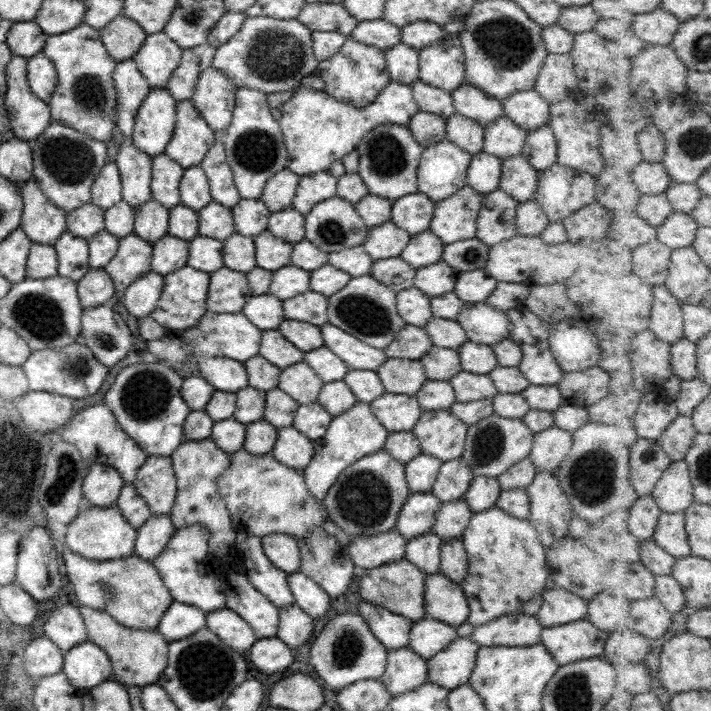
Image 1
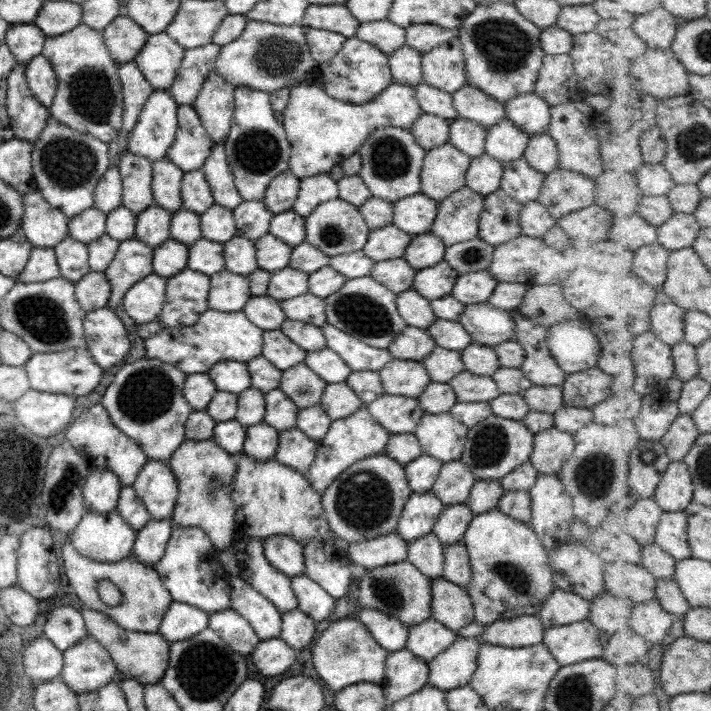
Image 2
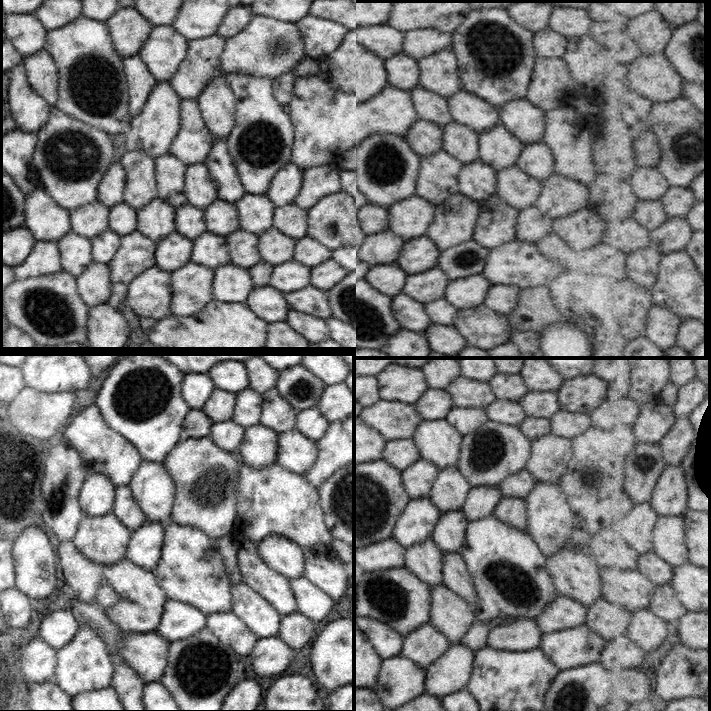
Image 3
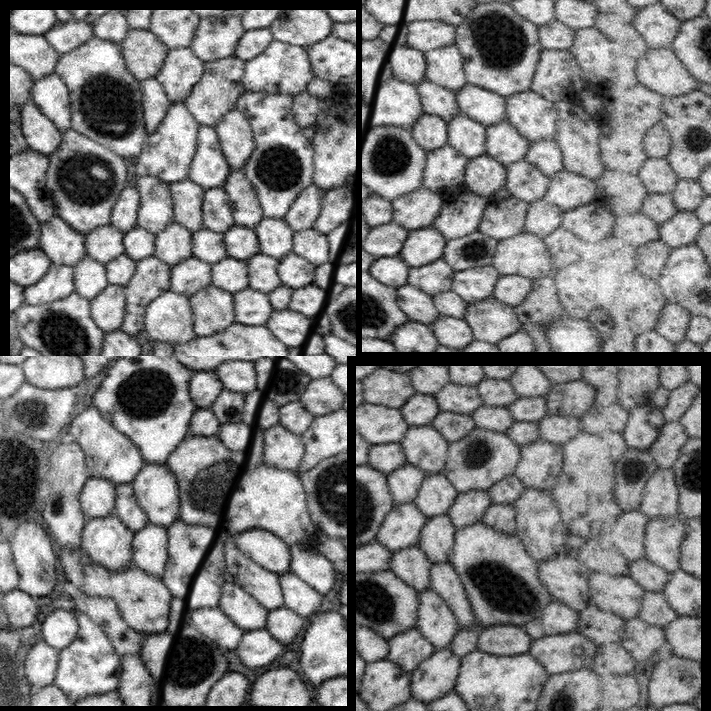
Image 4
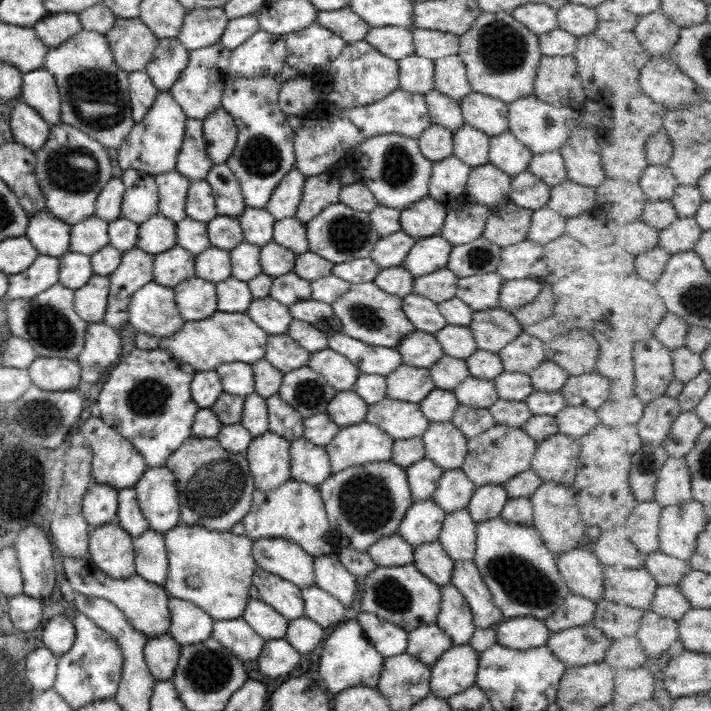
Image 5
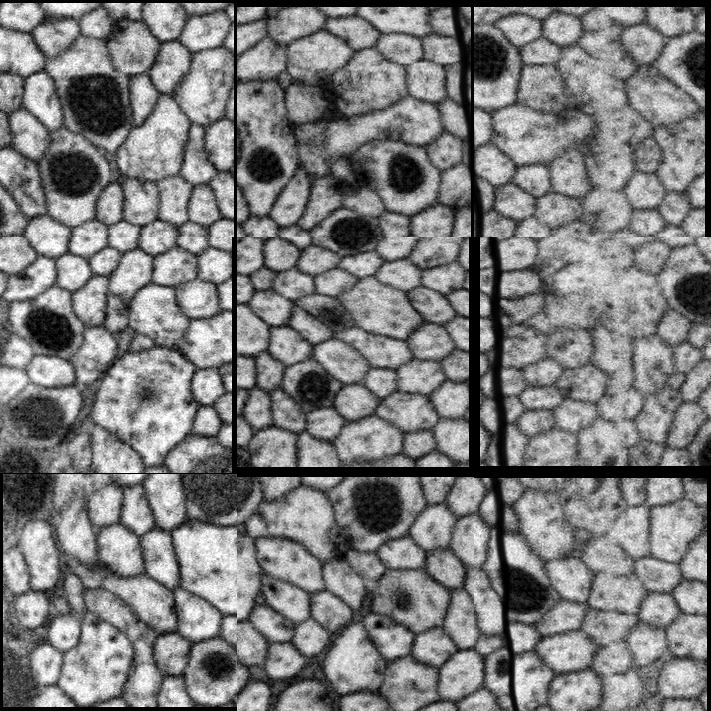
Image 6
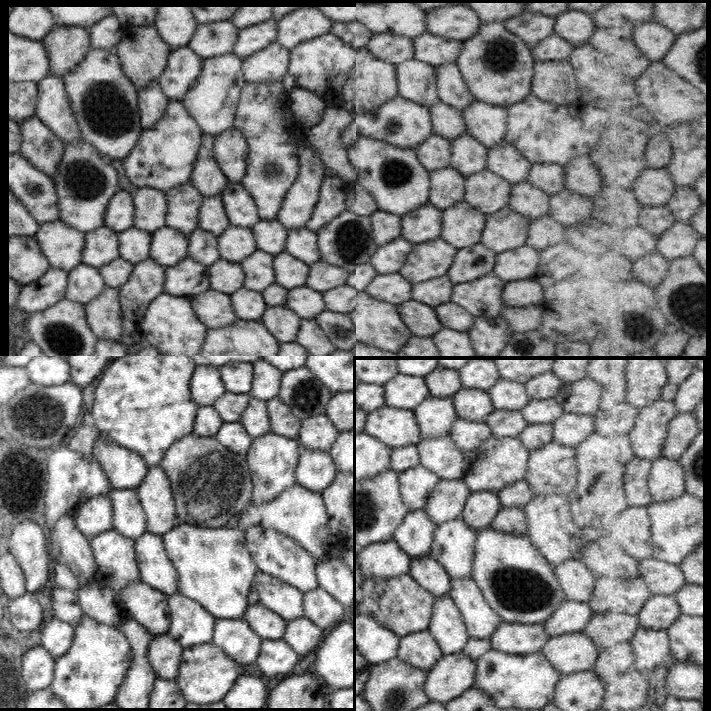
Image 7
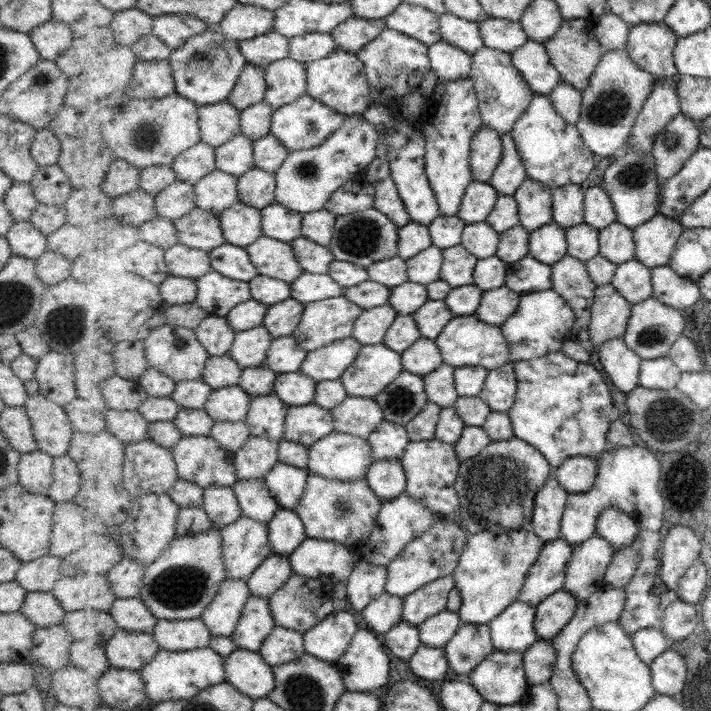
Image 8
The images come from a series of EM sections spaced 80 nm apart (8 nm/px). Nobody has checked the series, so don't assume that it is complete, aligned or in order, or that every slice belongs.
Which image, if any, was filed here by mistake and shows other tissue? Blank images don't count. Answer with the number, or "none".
none

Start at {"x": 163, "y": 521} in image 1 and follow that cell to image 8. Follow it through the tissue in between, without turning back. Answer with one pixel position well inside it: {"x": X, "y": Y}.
{"x": 546, "y": 576}

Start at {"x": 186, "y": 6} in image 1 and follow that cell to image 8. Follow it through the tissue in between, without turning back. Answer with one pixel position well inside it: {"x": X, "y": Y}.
{"x": 503, "y": 35}

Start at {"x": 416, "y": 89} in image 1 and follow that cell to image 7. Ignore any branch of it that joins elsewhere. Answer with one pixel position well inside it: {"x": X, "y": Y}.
{"x": 447, "y": 122}

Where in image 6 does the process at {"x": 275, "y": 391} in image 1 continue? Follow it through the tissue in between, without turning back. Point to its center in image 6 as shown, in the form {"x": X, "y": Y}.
{"x": 286, "y": 416}

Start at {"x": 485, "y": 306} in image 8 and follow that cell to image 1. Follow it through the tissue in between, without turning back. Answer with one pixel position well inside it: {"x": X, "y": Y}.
{"x": 183, "y": 302}

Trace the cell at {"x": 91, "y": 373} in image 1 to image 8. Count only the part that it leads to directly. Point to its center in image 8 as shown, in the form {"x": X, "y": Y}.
{"x": 660, "y": 373}

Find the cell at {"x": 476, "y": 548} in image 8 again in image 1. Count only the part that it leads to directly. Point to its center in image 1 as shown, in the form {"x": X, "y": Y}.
{"x": 185, "y": 567}

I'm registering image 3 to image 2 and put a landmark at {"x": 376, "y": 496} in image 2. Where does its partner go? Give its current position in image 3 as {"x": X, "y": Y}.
{"x": 372, "y": 500}

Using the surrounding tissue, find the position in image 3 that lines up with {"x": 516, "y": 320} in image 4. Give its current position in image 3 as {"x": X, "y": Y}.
{"x": 509, "y": 329}

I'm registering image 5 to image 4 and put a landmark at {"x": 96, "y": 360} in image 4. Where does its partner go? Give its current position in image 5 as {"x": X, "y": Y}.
{"x": 99, "y": 363}

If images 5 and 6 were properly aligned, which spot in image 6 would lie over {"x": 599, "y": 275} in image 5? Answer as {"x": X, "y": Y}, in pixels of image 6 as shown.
{"x": 596, "y": 267}

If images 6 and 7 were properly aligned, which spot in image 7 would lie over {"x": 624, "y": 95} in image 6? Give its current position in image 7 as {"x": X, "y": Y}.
{"x": 634, "y": 90}

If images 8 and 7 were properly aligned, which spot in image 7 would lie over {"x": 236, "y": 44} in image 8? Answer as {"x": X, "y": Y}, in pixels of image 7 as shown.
{"x": 469, "y": 47}

